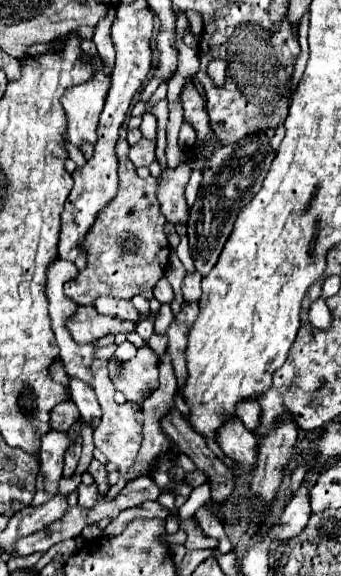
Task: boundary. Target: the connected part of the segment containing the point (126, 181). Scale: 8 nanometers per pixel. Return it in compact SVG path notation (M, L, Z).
M119 139L115 145L119 159L119 189L117 197L99 211L93 229L87 233L83 247L87 249L87 267L81 271L77 281L65 285L67 297L77 301L79 305L93 305L93 301L101 295L131 299L135 295L143 295L145 299L153 299L153 287L165 275L169 243L163 233L165 215L159 209L159 201L155 195L157 179L141 179L127 157L129 143L127 139Z

